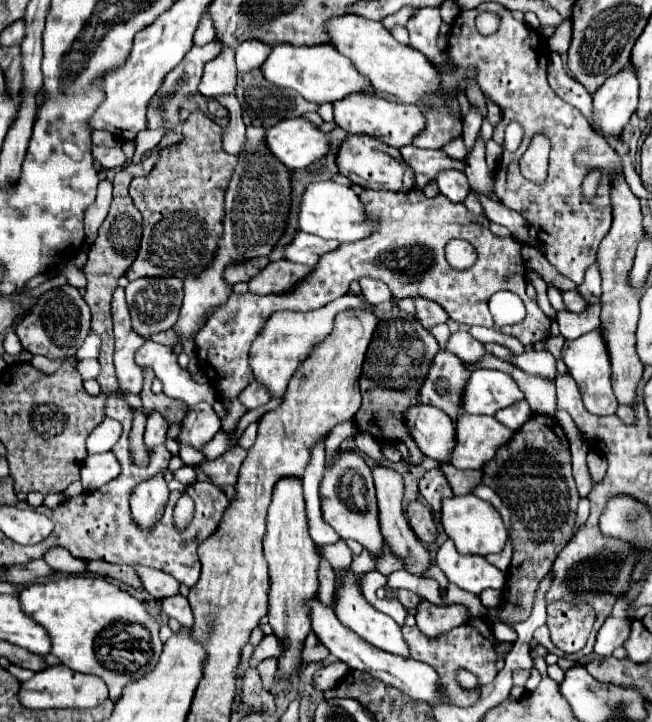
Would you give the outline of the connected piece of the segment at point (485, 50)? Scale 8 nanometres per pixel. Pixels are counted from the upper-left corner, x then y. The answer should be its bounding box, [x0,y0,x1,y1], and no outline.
[413,2,623,284]

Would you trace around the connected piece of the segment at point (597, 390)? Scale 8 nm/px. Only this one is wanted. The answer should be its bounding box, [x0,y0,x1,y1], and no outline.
[563,328,617,416]

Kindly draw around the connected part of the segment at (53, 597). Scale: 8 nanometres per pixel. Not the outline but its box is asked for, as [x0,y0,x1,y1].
[19,574,163,702]

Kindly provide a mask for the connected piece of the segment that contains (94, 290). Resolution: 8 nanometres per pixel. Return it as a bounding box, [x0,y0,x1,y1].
[83,164,145,394]

